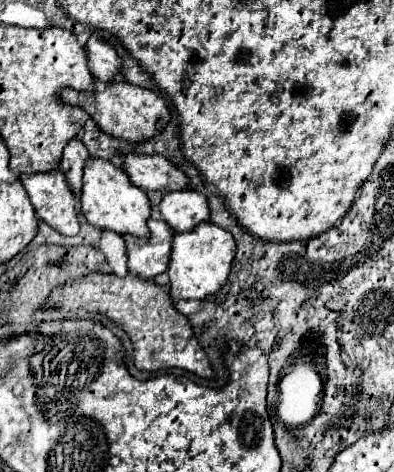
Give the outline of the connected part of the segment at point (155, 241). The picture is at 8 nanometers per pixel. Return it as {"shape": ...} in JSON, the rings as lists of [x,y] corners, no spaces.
{"shape":[[[148,220],[150,238],[122,236],[128,252],[128,270],[140,278],[154,278],[168,268],[172,228],[164,220]]]}

